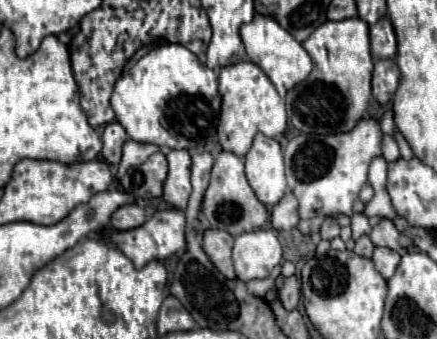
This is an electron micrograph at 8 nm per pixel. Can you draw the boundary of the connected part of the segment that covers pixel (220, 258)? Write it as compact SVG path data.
M214 228L204 232L204 242L202 242L202 248L208 254L210 262L228 280L236 278L234 268L232 268L232 242L234 242L234 238L230 234L226 234L222 230L214 230Z

